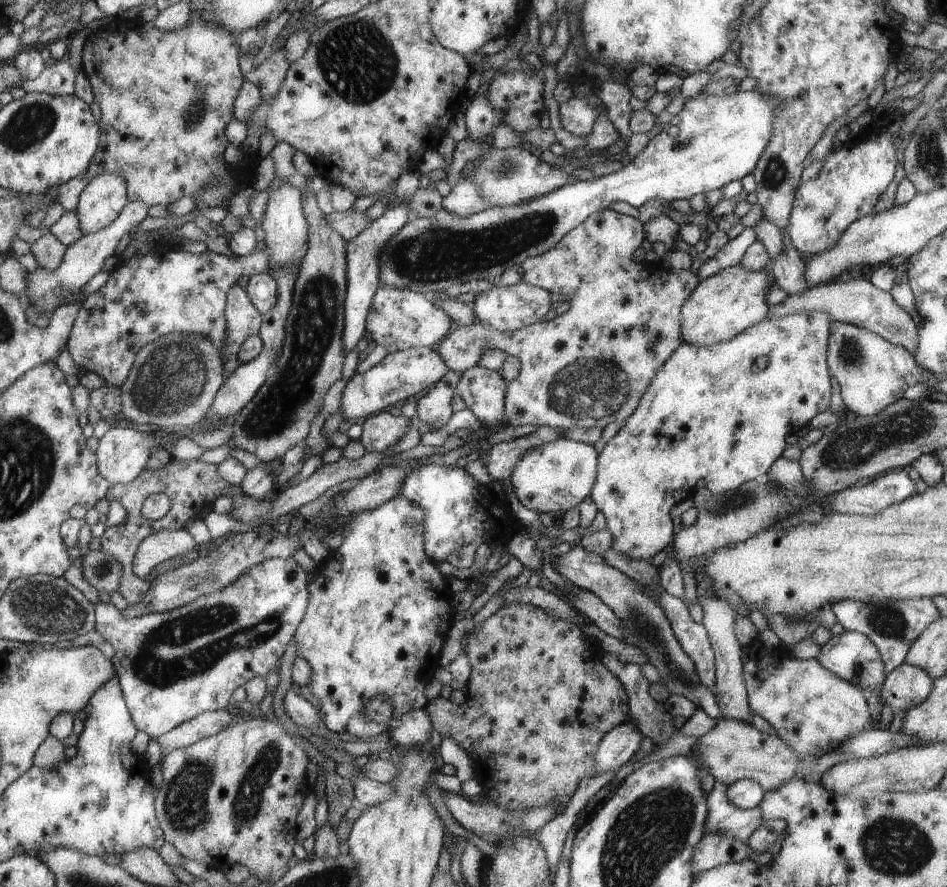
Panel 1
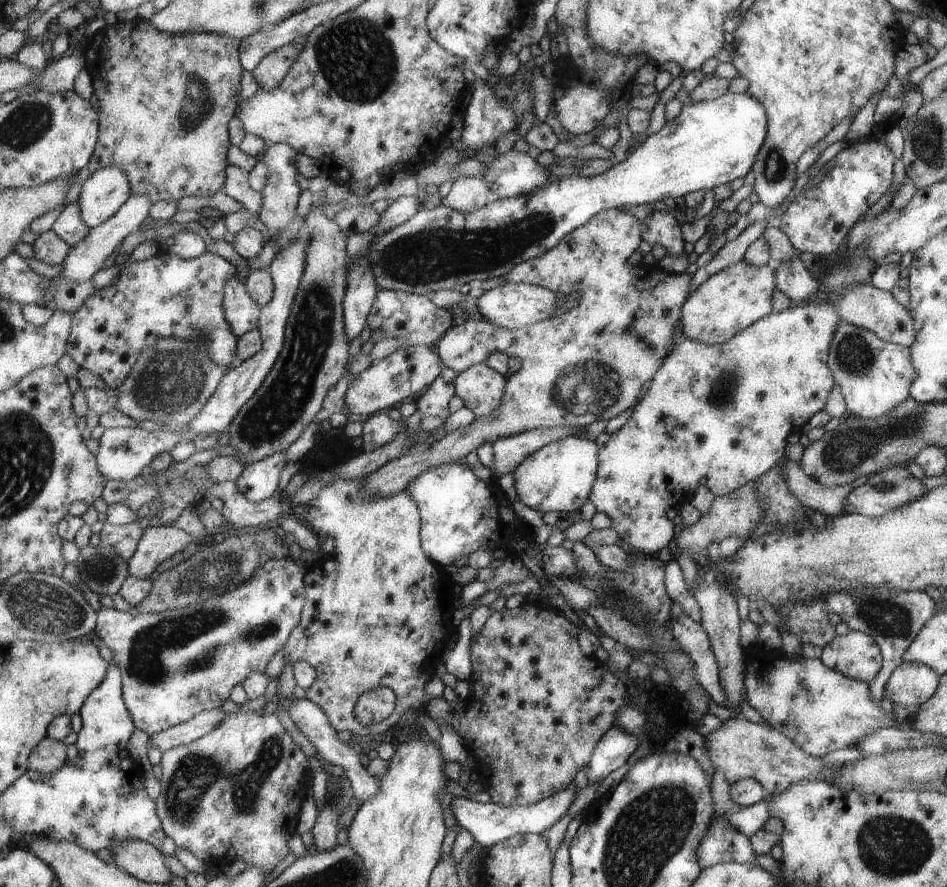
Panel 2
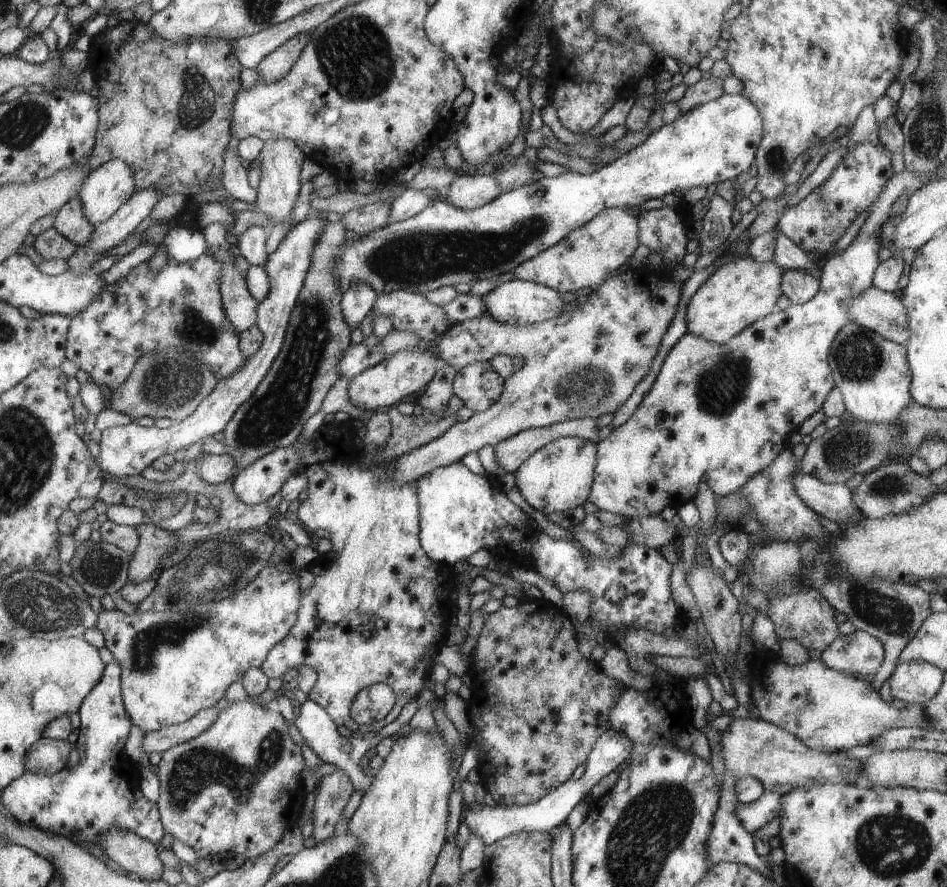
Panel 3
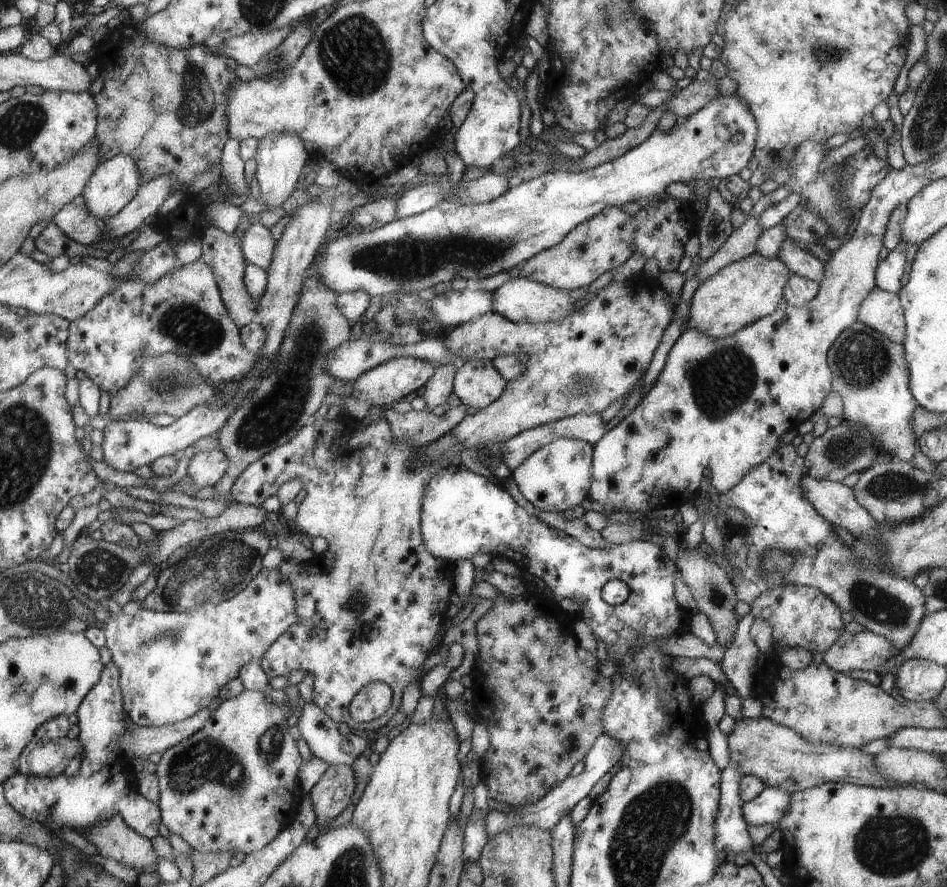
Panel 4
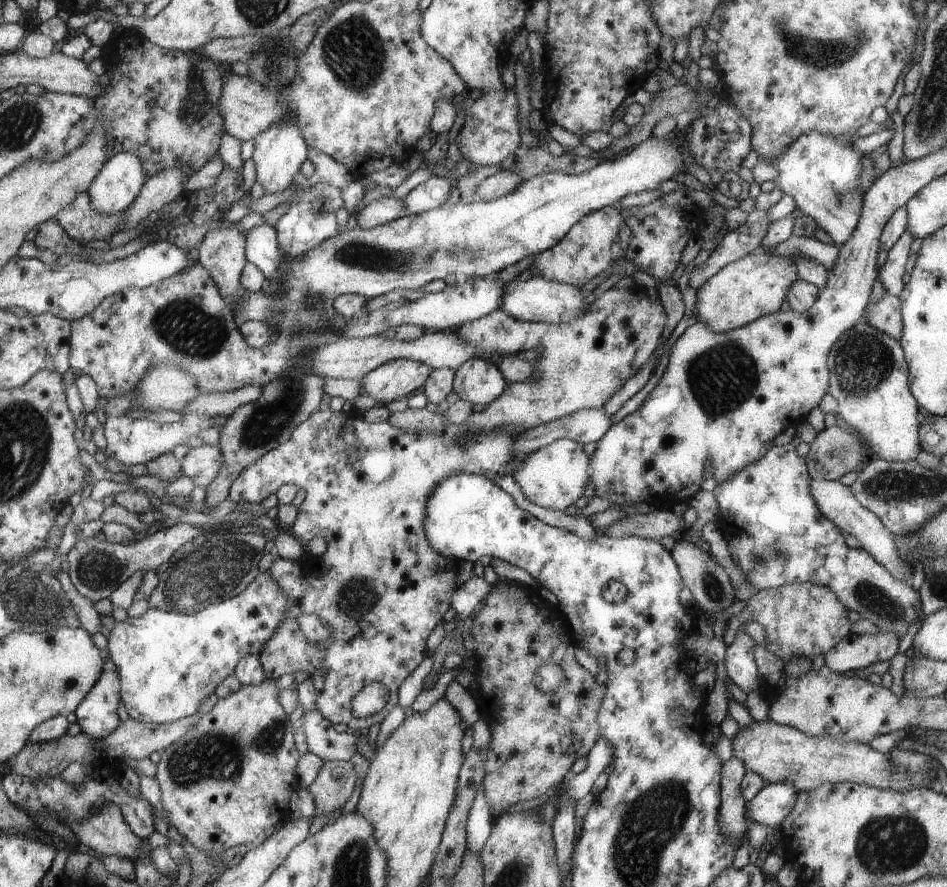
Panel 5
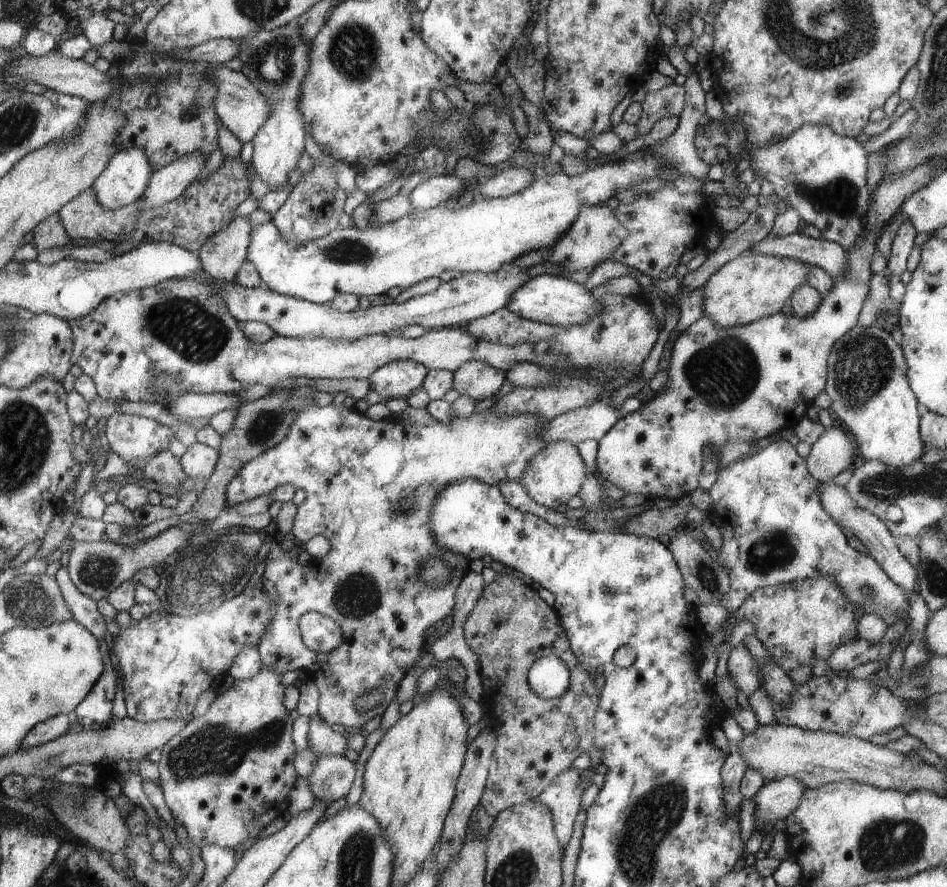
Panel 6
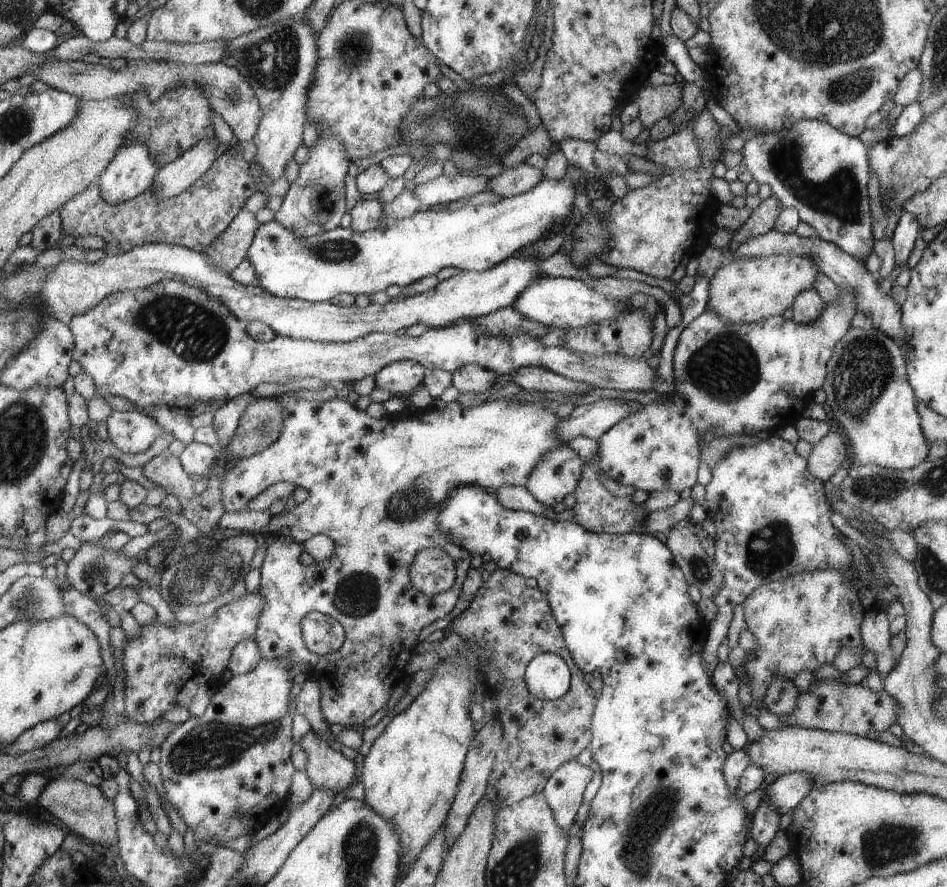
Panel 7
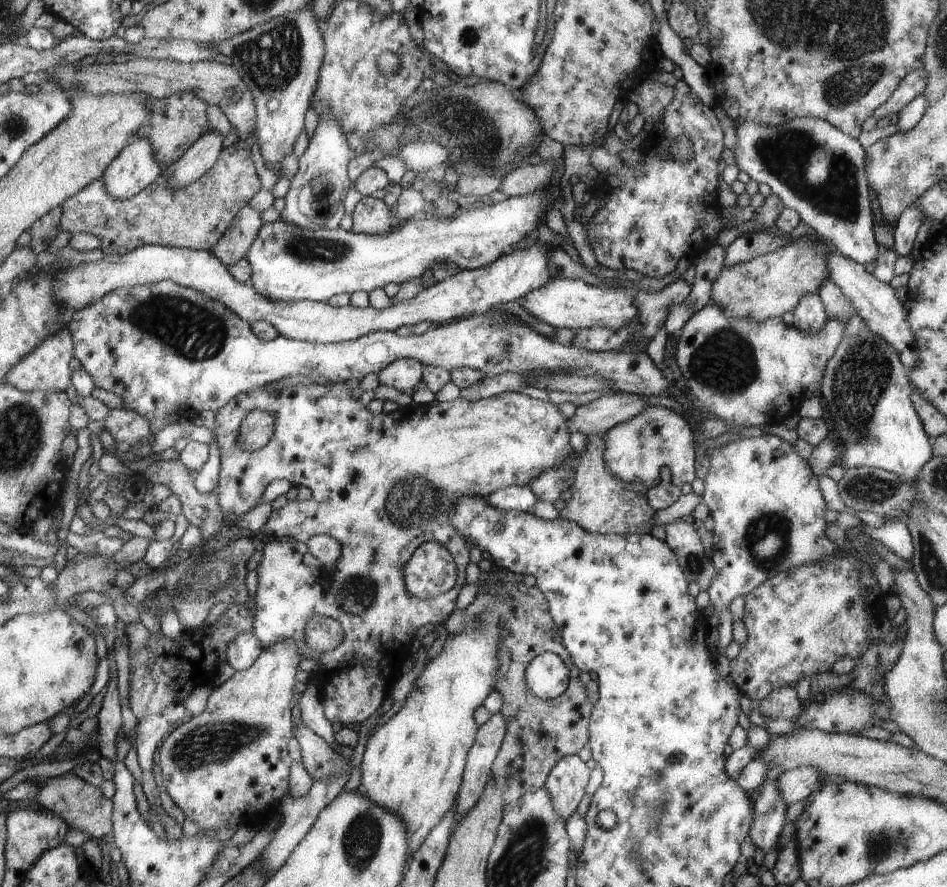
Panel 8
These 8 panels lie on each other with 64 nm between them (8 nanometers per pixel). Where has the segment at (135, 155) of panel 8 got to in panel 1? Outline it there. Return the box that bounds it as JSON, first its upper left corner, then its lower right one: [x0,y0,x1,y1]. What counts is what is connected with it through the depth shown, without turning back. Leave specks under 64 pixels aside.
[76,172,129,234]

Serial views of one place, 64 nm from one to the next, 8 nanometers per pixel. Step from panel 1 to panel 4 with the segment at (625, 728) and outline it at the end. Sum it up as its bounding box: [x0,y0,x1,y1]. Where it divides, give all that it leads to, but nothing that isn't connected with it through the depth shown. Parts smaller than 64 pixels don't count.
[485,734,625,840]

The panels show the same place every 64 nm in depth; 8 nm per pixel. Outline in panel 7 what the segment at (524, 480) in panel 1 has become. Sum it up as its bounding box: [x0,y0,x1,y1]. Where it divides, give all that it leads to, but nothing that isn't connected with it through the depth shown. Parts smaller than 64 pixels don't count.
[525,444,585,507]

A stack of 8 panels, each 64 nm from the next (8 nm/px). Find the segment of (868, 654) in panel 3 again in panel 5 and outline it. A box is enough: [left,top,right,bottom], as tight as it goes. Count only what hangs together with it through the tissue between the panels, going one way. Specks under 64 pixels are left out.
[825,633,899,674]

